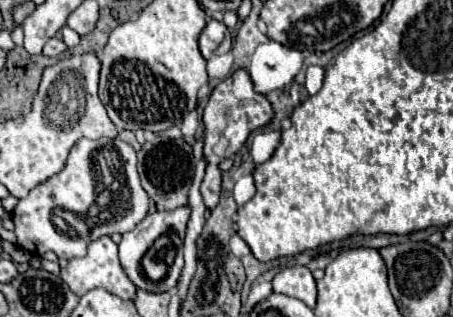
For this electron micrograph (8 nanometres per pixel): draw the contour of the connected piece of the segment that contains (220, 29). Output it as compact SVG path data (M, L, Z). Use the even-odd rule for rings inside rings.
M209 21L207 25L205 25L205 29L201 31L201 35L199 35L199 51L201 51L201 55L205 57L205 59L211 59L213 57L213 51L221 45L221 41L225 39L225 35L227 35L227 27L221 23L221 21Z

